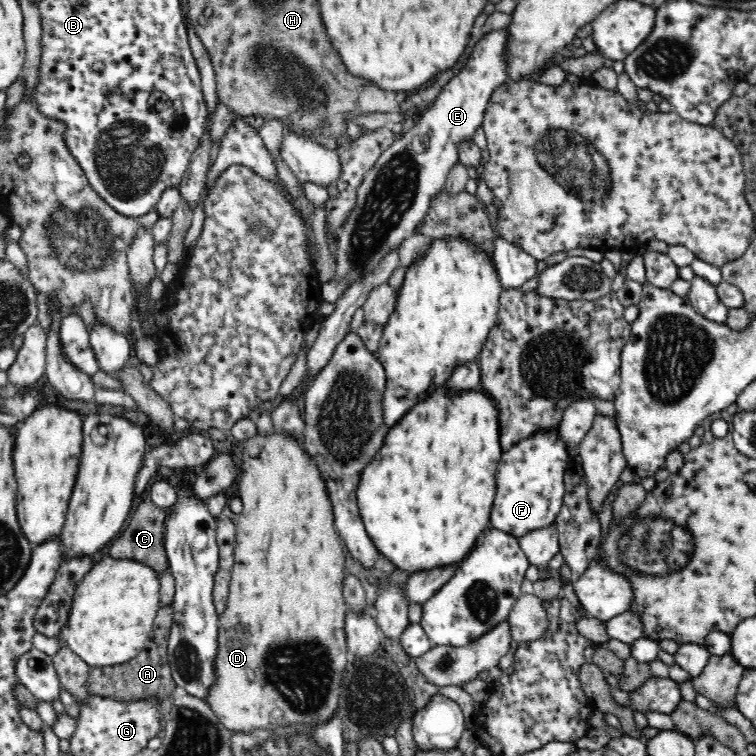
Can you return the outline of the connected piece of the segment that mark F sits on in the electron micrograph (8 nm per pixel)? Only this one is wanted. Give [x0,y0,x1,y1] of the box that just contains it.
[489,425,571,537]

